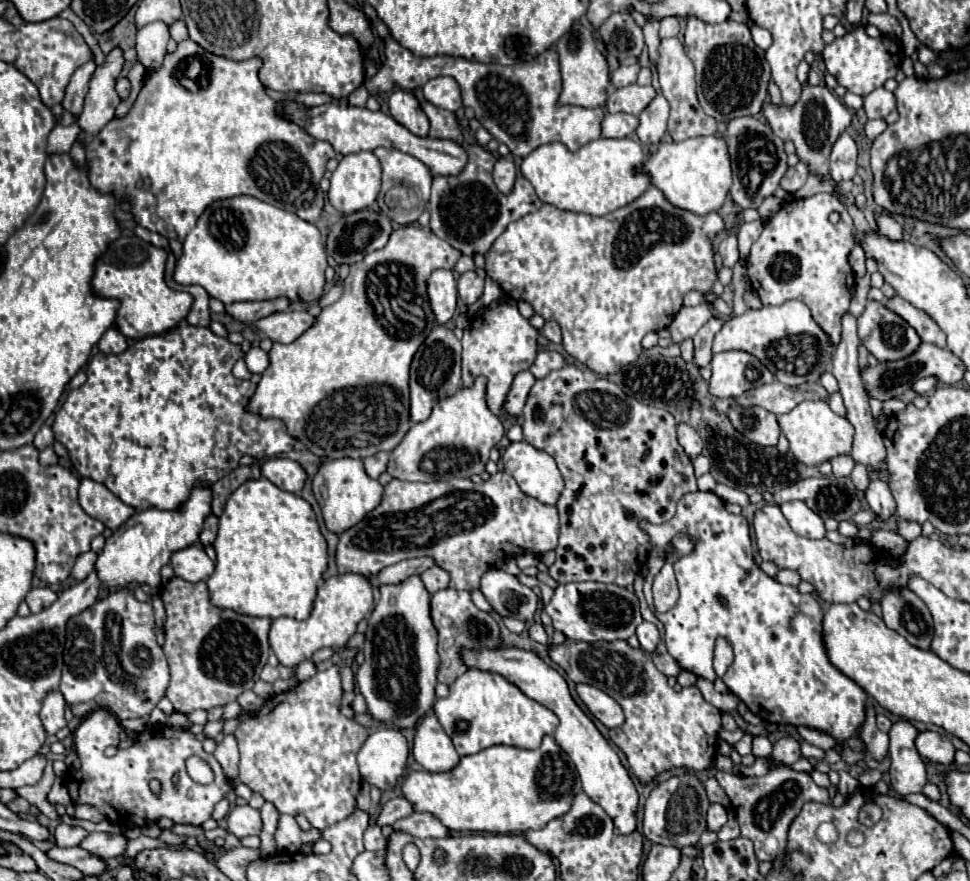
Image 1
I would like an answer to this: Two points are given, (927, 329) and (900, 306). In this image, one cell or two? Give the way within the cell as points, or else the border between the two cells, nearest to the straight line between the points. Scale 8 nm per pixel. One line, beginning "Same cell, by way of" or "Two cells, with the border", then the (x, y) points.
Same cell, by way of (918, 318)

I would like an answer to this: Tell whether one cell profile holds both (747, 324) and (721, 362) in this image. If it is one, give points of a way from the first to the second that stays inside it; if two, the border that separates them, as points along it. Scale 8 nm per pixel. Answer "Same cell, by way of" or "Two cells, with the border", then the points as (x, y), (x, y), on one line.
Two cells, with the border (713, 354), (731, 350), (742, 350), (746, 351), (746, 353), (751, 353), (754, 357), (760, 359), (775, 375), (775, 380)

